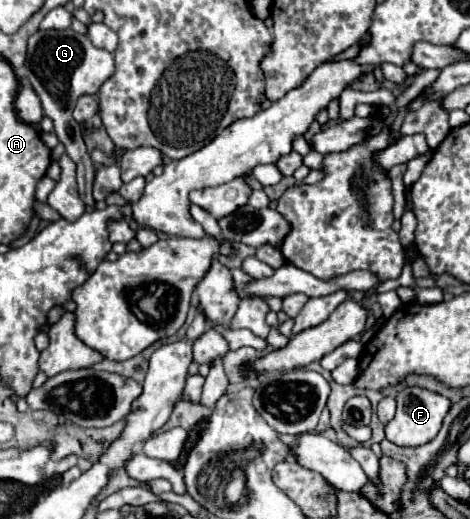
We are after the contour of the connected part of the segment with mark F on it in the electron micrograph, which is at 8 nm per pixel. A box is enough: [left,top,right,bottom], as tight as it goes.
[386,388,452,448]

